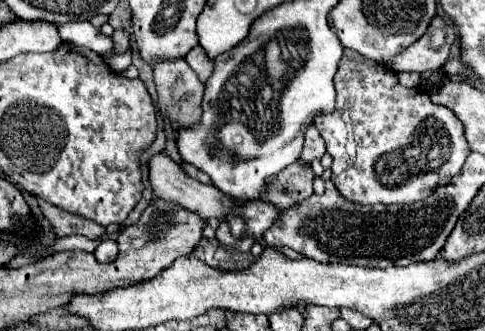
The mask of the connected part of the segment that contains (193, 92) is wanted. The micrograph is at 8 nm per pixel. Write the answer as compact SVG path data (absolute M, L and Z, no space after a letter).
M167 60L163 64L155 64L155 86L157 86L157 106L163 120L169 120L173 130L189 128L191 124L197 124L201 118L201 100L203 100L203 84L199 82L197 74L189 68L185 60Z

